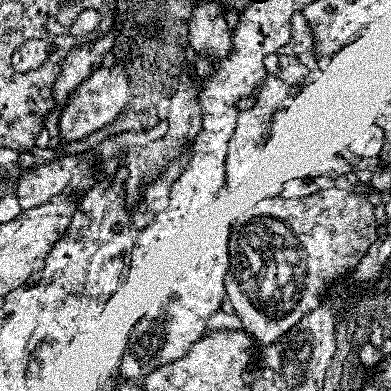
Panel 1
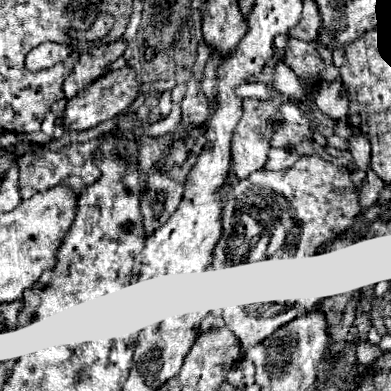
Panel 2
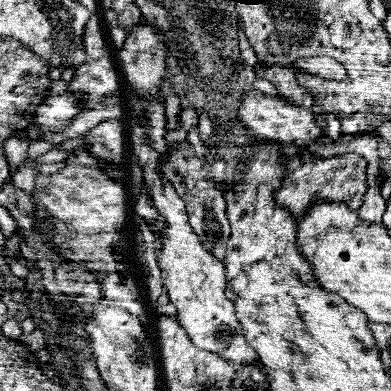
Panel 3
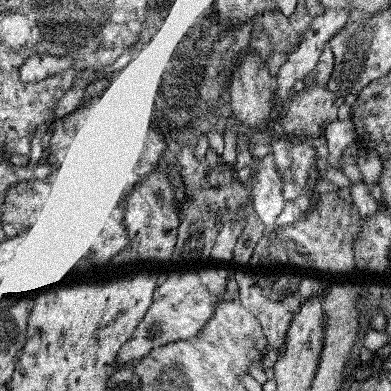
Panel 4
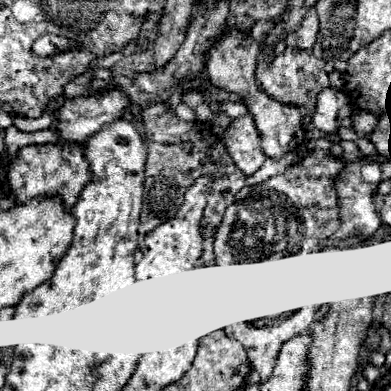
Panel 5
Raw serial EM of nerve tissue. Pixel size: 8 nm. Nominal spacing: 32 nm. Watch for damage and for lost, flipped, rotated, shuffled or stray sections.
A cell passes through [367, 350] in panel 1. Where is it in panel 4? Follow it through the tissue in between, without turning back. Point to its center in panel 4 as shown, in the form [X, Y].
[373, 341]

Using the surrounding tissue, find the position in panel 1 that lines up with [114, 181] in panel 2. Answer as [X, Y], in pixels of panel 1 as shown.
[106, 189]

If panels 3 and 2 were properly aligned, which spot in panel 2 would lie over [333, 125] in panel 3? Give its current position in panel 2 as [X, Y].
[47, 120]

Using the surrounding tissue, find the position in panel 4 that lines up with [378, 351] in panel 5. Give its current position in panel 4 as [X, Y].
[382, 317]

